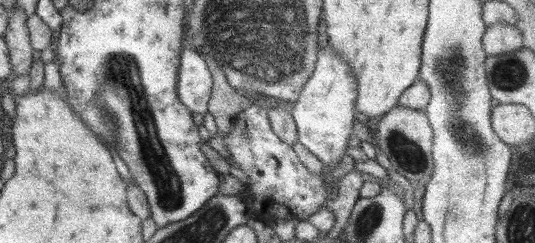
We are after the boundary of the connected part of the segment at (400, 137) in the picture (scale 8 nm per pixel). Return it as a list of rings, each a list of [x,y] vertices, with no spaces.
[[[395,106],[377,123],[377,146],[389,159],[393,169],[411,182],[427,183],[434,170],[432,159],[433,130],[424,110]]]

